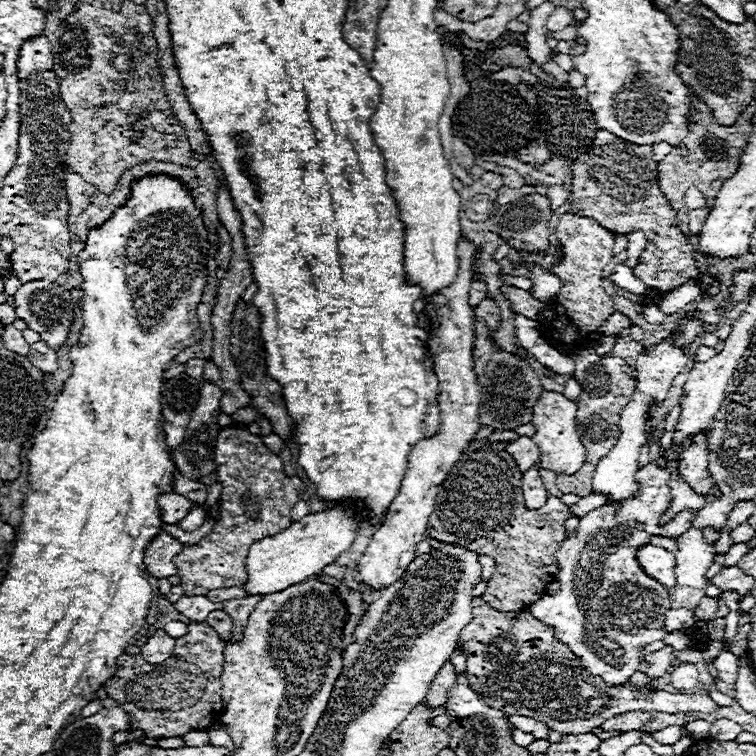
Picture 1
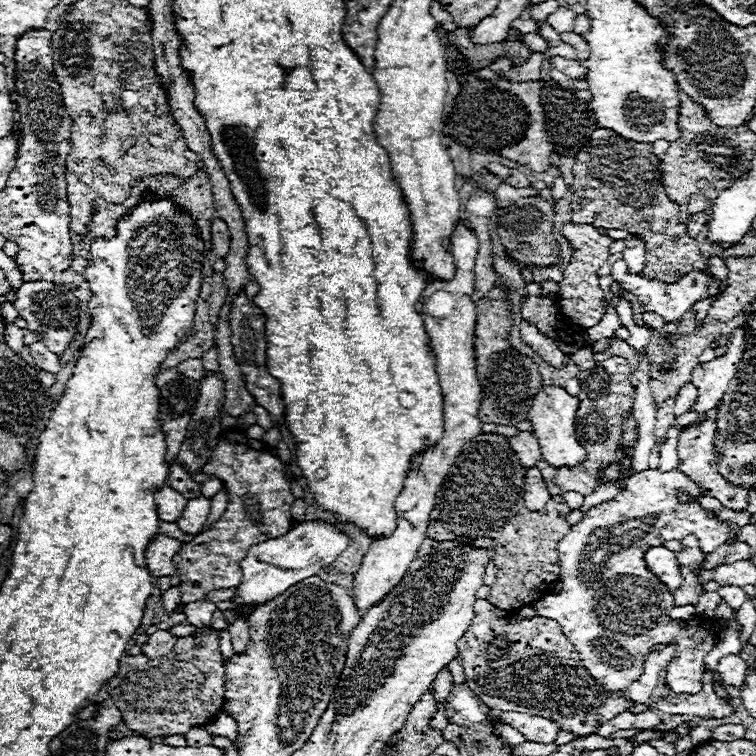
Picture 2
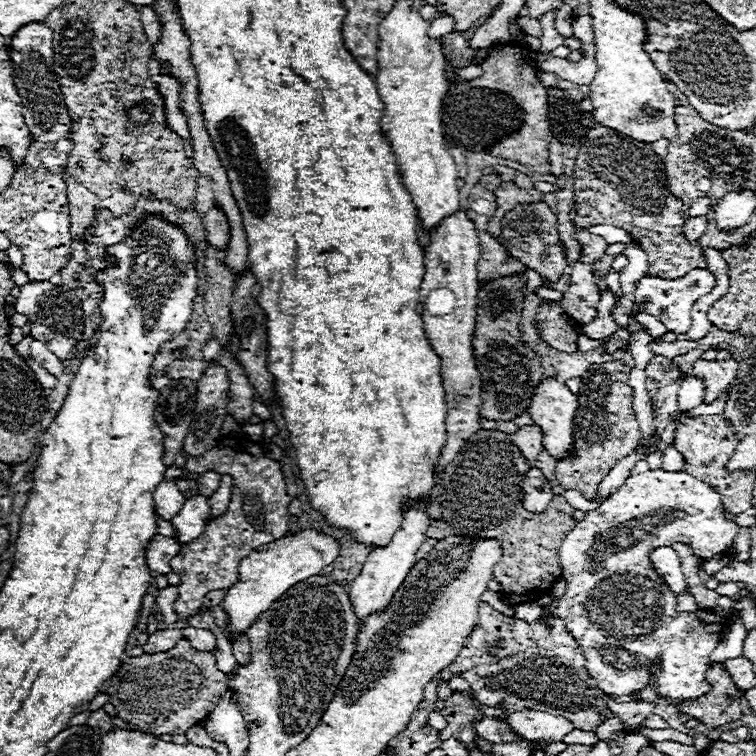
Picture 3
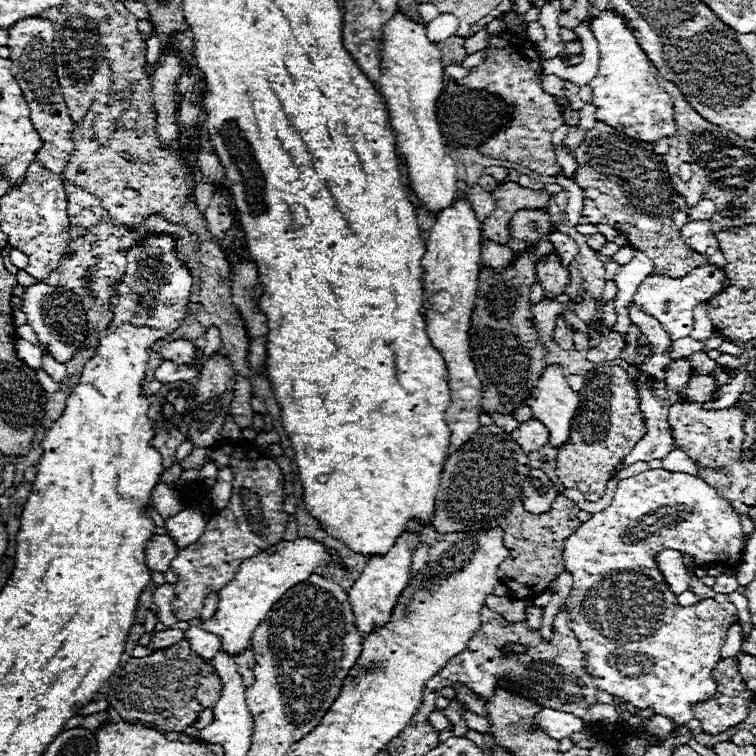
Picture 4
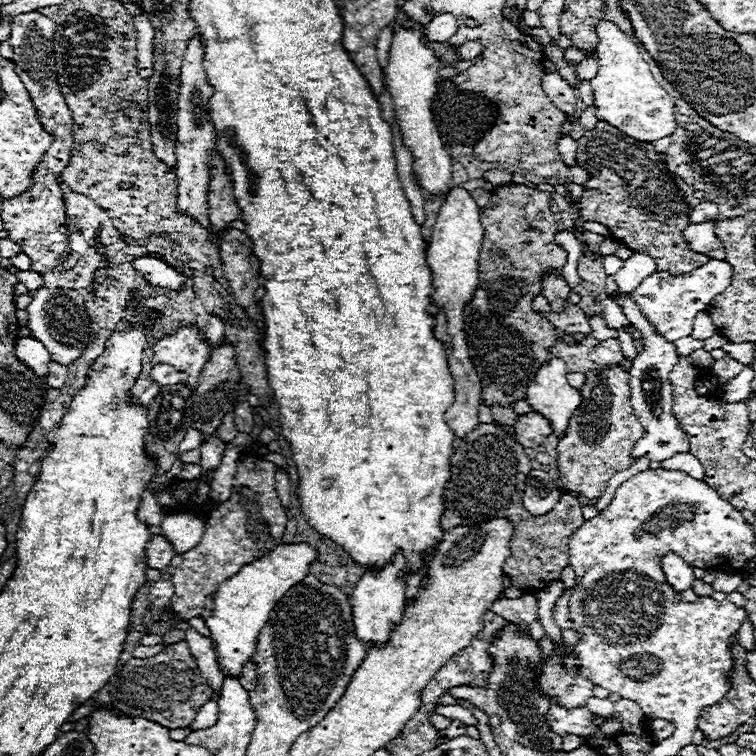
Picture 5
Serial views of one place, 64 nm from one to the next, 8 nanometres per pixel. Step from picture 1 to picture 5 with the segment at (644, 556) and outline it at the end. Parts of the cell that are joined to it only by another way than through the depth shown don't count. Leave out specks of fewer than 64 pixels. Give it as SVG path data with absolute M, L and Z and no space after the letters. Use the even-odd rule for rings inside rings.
M668 552L662 560L660 560L660 566L662 566L662 572L666 576L666 582L680 594L688 588L692 588L692 582L694 582L694 574L692 574L692 566L680 558L678 554L674 552Z

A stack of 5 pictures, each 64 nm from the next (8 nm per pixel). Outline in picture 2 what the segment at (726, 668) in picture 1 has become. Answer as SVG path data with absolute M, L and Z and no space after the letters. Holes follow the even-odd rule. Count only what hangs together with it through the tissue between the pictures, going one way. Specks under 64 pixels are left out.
M724 656L718 662L718 672L724 684L732 684L736 688L740 688L744 684L744 674L746 674L746 660L742 660L740 656Z

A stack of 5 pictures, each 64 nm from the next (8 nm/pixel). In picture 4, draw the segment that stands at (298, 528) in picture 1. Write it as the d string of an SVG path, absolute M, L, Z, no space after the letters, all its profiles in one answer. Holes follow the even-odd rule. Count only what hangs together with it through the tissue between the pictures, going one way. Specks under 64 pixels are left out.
M298 538L298 540L280 540L278 544L270 546L268 550L260 552L258 556L252 556L244 560L228 588L222 588L220 602L216 614L202 624L204 630L218 634L224 650L230 654L236 654L250 646L252 630L264 616L270 612L272 604L280 600L280 596L296 586L298 582L304 582L314 574L318 566L326 566L332 560L330 550L322 542L314 542L310 538Z

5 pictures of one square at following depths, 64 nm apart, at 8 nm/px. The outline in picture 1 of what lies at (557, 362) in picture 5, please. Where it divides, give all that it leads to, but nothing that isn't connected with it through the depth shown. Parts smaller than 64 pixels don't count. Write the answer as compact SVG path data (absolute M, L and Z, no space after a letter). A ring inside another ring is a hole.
M542 392L540 400L536 402L536 408L532 408L534 410L532 424L536 426L536 434L532 436L532 440L540 448L540 466L544 470L552 470L554 474L572 476L586 462L586 450L576 432L576 408L578 408L576 402L566 400L558 392Z

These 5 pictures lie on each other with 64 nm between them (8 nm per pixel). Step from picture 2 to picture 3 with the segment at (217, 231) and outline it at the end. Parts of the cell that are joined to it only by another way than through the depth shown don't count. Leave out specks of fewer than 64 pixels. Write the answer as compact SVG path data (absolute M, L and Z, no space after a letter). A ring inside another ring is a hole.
M212 206L204 218L204 226L206 226L206 240L210 242L210 246L214 250L226 250L228 242L230 242L230 224L228 218L224 216L224 212L220 212L216 206Z

